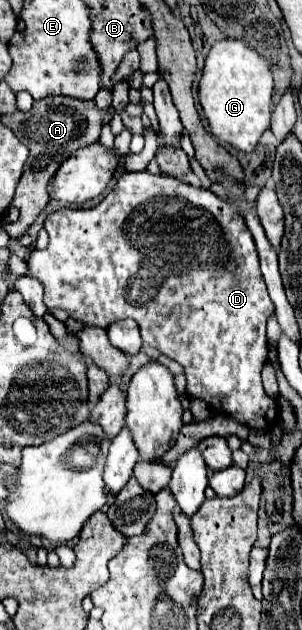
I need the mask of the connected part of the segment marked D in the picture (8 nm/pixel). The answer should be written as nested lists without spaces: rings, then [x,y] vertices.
[[[147,171],[141,173],[125,173],[117,185],[111,189],[111,193],[91,209],[63,209],[47,215],[45,219],[45,229],[49,233],[49,247],[43,251],[33,251],[27,259],[29,275],[37,277],[45,285],[45,305],[47,309],[61,307],[69,313],[69,317],[85,323],[85,325],[95,325],[101,329],[107,329],[113,321],[131,317],[139,323],[141,337],[147,345],[159,349],[159,353],[167,355],[169,359],[177,361],[187,377],[187,395],[203,399],[211,409],[217,413],[231,415],[237,423],[243,423],[249,429],[255,431],[269,431],[277,423],[277,401],[271,399],[261,385],[261,369],[267,363],[267,319],[273,315],[273,301],[267,295],[267,287],[263,281],[263,275],[257,267],[257,249],[253,247],[253,237],[249,235],[249,229],[245,227],[245,219],[241,219],[239,211],[233,209],[225,199],[217,197],[209,189],[199,189],[191,187],[187,183],[177,181],[175,177],[165,177],[165,175],[151,175]]]

